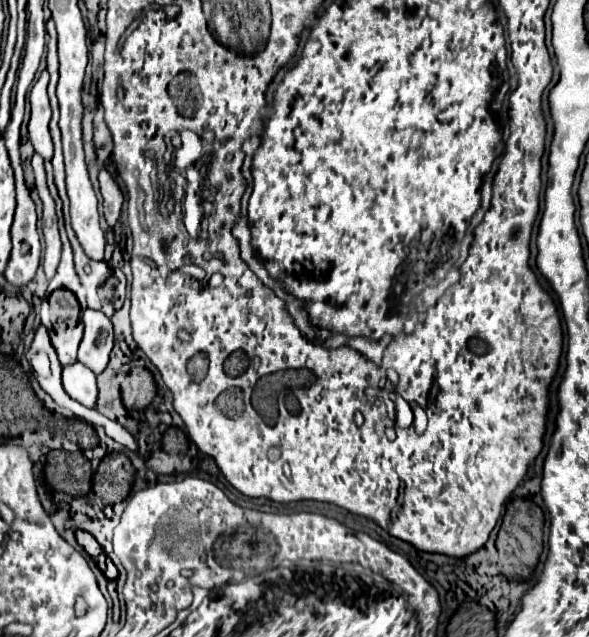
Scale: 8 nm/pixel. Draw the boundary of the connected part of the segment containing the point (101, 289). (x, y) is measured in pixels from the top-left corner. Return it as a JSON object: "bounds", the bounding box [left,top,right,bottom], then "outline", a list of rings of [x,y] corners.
{"bounds":[72,242,126,316],"outline":[[[72,242],[74,250],[74,264],[76,272],[80,276],[80,282],[86,288],[86,300],[88,308],[100,310],[108,316],[112,316],[116,310],[124,304],[124,292],[126,292],[126,278],[120,278],[114,268],[108,266],[104,260],[90,260],[86,252],[82,252],[78,242]]]}

